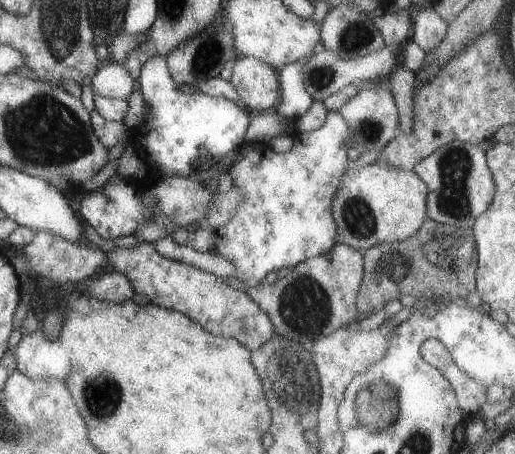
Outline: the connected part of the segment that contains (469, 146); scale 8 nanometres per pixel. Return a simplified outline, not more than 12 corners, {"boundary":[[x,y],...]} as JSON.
{"boundary":[[450,141],[412,170],[427,218],[471,230],[492,202],[485,151]]}

